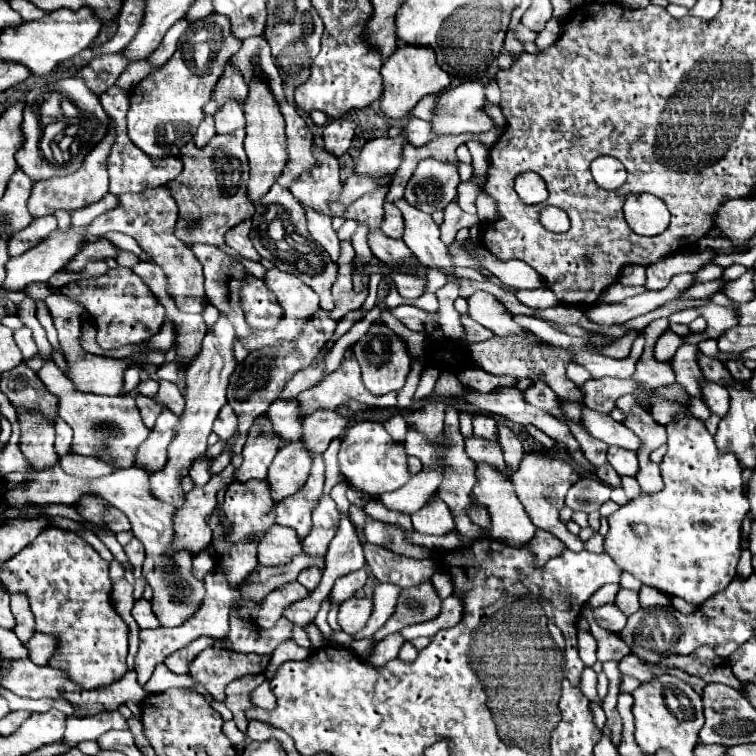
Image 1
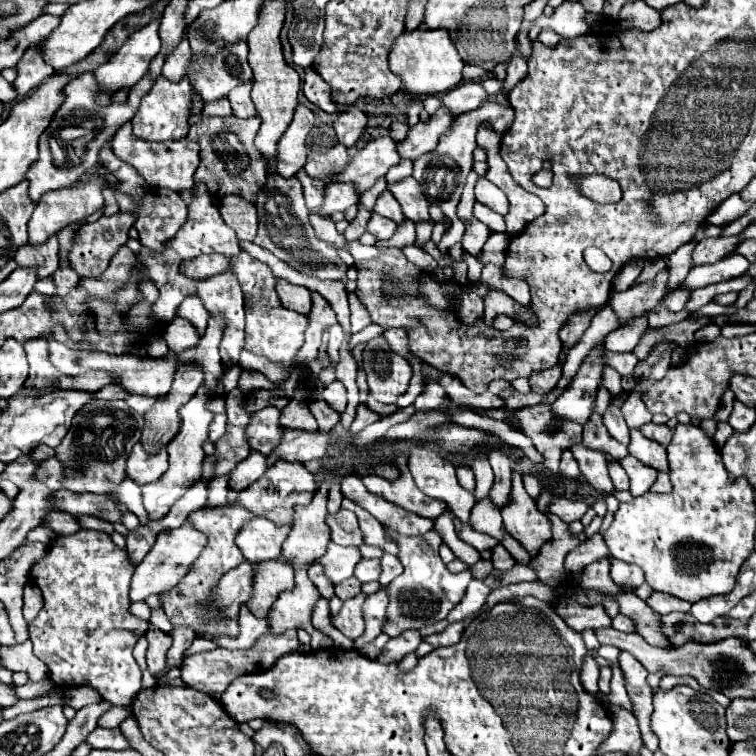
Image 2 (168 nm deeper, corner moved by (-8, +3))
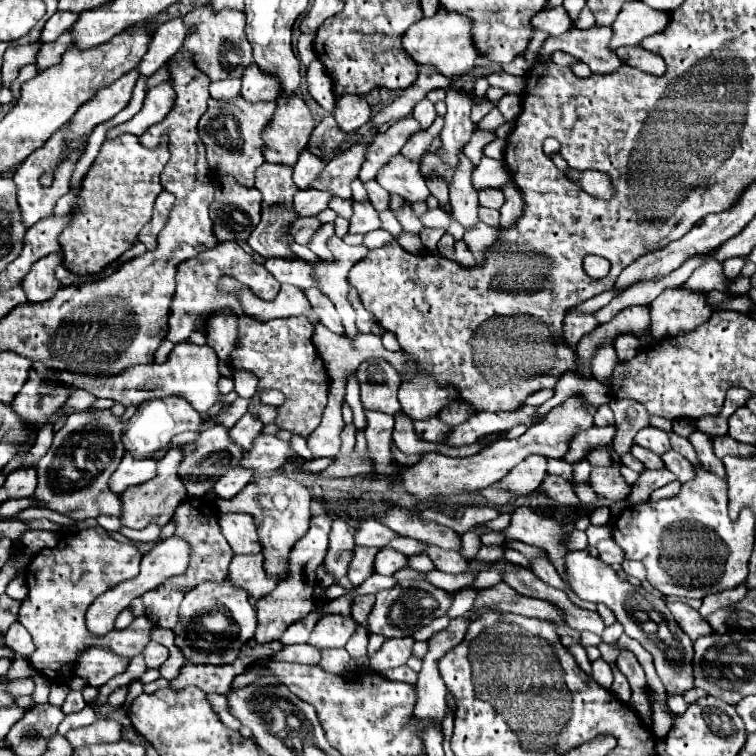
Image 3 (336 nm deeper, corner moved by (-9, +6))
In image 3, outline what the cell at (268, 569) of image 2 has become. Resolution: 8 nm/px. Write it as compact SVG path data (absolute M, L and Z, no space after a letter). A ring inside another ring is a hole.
M262 554L234 556L230 564L230 580L248 590L250 606L256 606L258 600L270 594L270 590L274 590L274 586L278 584L274 582L274 578L268 578L262 566Z

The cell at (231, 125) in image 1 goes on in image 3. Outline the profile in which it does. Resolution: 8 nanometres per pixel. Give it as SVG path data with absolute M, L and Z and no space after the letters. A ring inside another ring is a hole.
M252 62L242 76L240 96L246 102L274 102L278 98L278 80L262 74Z

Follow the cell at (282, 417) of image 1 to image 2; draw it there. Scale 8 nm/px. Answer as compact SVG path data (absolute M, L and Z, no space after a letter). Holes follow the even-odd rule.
M269 405L257 413L251 415L251 421L247 425L247 443L251 451L257 451L261 455L271 455L273 445L281 439L281 425L279 425L279 409Z

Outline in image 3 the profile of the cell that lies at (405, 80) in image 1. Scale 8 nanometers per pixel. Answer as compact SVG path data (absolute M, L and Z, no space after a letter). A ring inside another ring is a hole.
M438 10L432 18L422 18L420 22L412 24L402 36L402 48L416 64L430 64L438 70L438 74L446 78L460 78L468 74L474 68L474 60L478 56L478 50L472 42L470 20L466 16L448 14L442 10Z

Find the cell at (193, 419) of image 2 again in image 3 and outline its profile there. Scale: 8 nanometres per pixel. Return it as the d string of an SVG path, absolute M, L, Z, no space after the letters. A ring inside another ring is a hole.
M176 446L174 450L170 448L166 452L168 458L162 458L158 462L158 474L156 478L152 478L150 482L144 482L142 486L134 486L130 490L126 490L122 494L122 504L124 504L124 514L120 518L120 522L128 528L134 528L134 530L142 530L146 528L146 524L150 522L156 522L160 526L164 526L172 516L174 516L174 510L184 502L188 500L188 494L186 494L186 486L182 482L182 478L178 478L178 466L182 462L182 446Z

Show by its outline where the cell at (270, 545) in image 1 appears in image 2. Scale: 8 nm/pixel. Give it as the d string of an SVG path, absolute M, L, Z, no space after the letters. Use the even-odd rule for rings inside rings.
M255 517L247 521L237 537L235 543L241 549L243 557L251 563L267 561L267 559L279 559L281 557L281 545L291 529L285 529L283 525L273 525L271 521L265 521L261 517Z

